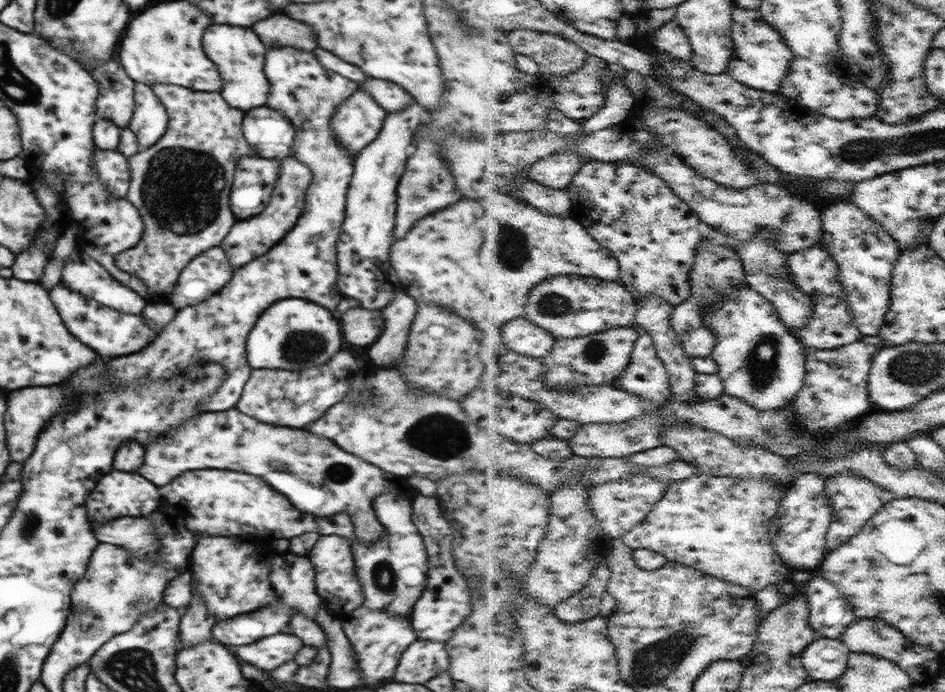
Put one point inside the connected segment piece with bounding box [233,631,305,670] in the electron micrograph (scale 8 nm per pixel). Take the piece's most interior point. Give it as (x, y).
(268, 653)

